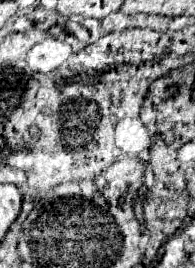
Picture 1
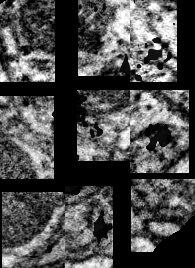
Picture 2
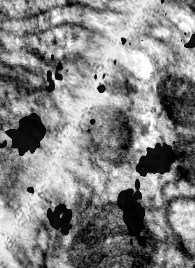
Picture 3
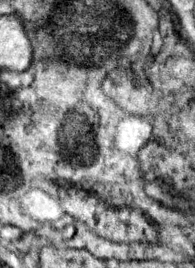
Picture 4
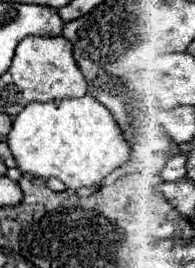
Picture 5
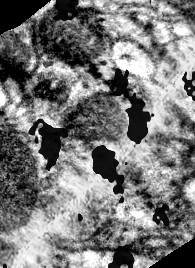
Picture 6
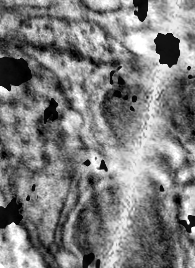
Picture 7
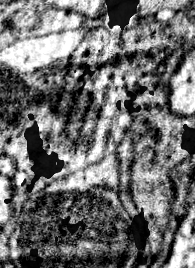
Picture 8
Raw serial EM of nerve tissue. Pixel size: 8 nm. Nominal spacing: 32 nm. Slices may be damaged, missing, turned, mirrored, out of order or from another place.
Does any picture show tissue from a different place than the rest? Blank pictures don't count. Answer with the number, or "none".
5

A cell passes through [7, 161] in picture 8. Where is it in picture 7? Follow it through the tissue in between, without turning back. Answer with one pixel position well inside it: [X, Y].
[191, 172]

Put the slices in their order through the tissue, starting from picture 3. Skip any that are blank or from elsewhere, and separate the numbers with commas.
3, 4, 1, 6, 2, 7, 8

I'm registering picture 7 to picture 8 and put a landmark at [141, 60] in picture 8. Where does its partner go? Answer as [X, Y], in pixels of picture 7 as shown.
[51, 53]

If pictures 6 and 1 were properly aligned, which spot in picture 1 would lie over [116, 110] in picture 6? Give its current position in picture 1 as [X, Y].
[78, 98]

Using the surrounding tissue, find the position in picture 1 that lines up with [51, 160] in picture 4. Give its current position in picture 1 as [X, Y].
[56, 102]

